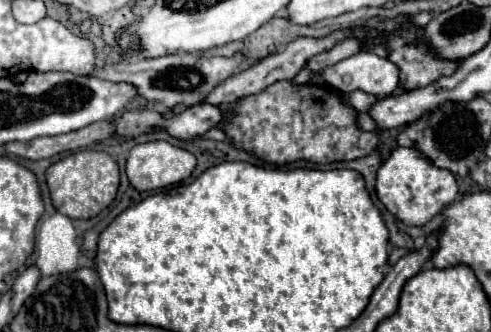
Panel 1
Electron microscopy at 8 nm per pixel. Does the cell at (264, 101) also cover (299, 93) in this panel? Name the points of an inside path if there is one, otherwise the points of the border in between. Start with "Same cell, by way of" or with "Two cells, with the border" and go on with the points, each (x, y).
Same cell, by way of (271, 104)

